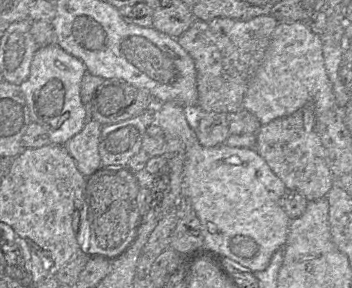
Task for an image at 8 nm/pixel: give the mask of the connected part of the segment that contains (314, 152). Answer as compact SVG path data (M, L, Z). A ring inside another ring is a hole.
M305 105L289 116L261 126L257 132L255 150L287 189L299 192L308 201L325 197L333 186L335 177L329 168L326 149L315 131L312 105Z

